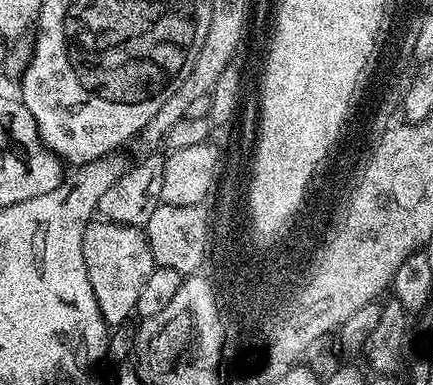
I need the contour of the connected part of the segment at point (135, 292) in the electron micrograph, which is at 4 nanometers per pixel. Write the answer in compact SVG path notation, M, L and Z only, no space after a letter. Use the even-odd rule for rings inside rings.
M94 220L82 232L82 251L84 268L88 268L88 280L102 318L110 328L123 325L126 317L134 314L140 291L155 268L152 248L148 248L145 233L137 226Z

